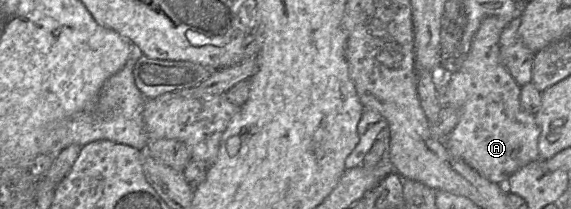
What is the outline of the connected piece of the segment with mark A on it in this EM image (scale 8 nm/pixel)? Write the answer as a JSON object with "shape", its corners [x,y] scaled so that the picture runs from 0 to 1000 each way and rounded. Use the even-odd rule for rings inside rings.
{"shape":[[[855,77],[844,100],[807,321],[786,359],[776,459],[776,507],[793,507],[806,536],[802,593],[776,670],[781,708],[795,751],[870,880],[884,880],[904,818],[946,761],[942,679],[947,612],[937,550],[914,522],[912,416],[876,273],[876,167],[890,110],[870,77]]]}

